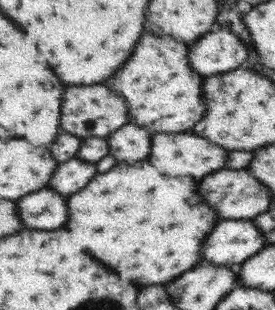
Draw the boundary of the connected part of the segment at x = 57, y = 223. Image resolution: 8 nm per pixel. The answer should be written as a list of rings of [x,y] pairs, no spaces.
[[[49,187],[19,199],[19,213],[29,229],[59,229],[69,221],[67,196]]]

